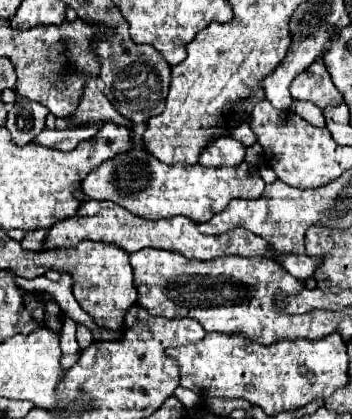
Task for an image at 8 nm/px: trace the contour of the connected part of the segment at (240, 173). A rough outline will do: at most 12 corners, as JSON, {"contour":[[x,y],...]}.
{"contour":[[140,148],[82,180],[150,220],[210,220],[258,198],[258,168],[168,166]]}

